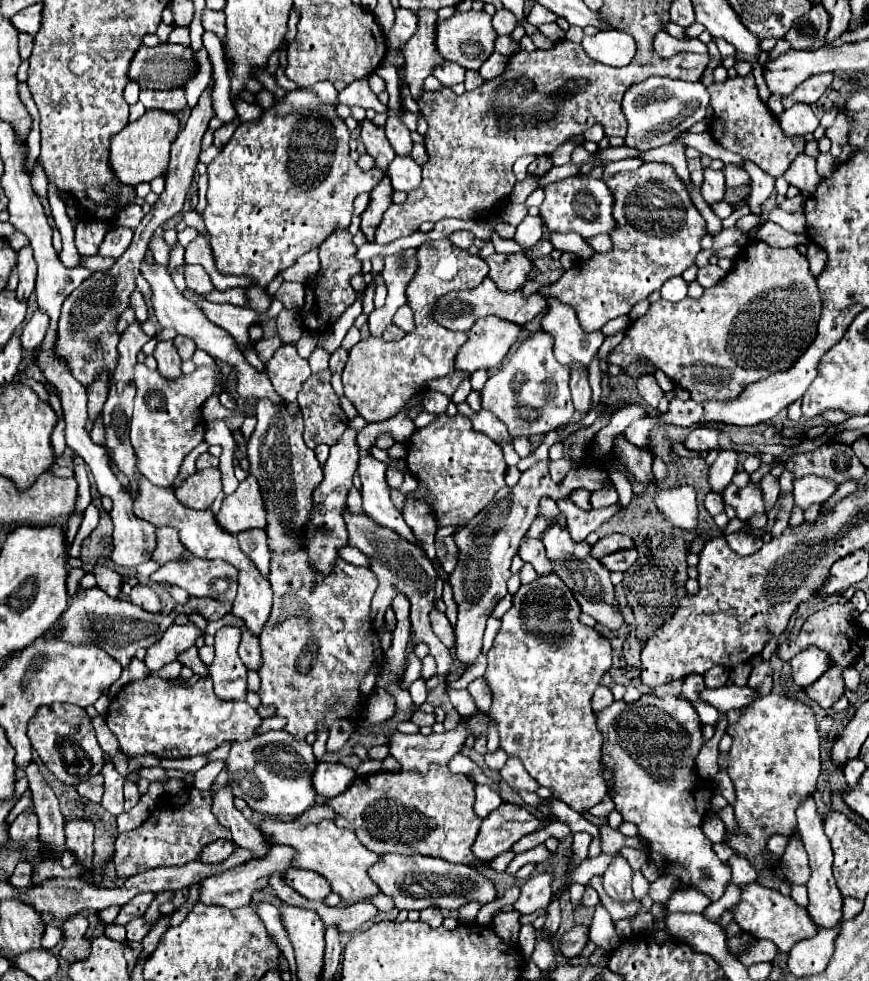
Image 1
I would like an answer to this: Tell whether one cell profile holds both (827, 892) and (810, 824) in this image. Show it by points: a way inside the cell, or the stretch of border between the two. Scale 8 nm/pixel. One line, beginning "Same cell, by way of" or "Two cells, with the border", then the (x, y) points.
Same cell, by way of (822, 857)

